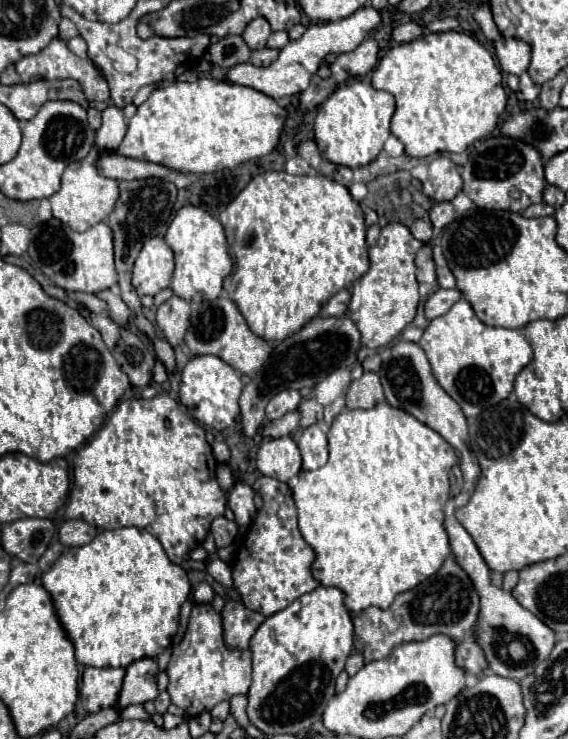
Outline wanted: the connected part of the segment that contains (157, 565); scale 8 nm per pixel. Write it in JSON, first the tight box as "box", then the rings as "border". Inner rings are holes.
{"box":[42,529,190,667],"border":[[[144,529],[102,531],[92,543],[70,547],[42,575],[60,625],[74,645],[76,659],[92,667],[128,667],[142,657],[158,657],[172,641],[180,605],[190,595],[186,571],[174,565],[160,541]]]}

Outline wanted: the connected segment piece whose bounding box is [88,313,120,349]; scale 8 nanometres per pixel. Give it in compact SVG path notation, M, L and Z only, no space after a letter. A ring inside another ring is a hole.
M90 313L88 323L100 331L106 347L108 347L108 349L114 349L114 345L116 345L118 339L120 339L120 329L118 329L118 325L116 325L114 321L110 321L108 317L100 317L100 315L96 315L96 313Z

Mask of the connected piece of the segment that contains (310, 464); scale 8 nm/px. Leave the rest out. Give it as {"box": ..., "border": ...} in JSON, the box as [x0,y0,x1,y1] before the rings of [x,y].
{"box":[298,425,328,471],"border":[[[310,425],[302,431],[298,449],[302,453],[302,469],[304,471],[318,469],[318,467],[326,465],[326,461],[328,461],[326,433],[318,425]]]}

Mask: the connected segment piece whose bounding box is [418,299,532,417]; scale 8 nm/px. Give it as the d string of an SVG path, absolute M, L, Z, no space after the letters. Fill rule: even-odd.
M464 299L456 301L446 315L432 319L430 325L424 329L424 335L422 335L418 345L424 349L424 353L430 361L432 375L436 377L440 387L460 405L460 409L464 411L466 417L476 417L484 409L506 399L512 391L516 375L532 361L532 347L530 347L530 343L526 341L526 337L522 335L520 329L504 329L504 327L484 325L476 317L470 303L464 301Z

